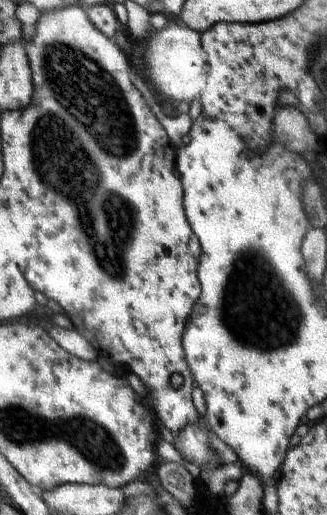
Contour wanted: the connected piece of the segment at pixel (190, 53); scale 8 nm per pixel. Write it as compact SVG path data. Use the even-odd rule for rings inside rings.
M169 21L163 30L154 30L140 50L147 79L159 92L159 96L171 100L169 104L191 104L201 96L207 76L207 56L201 44L200 33Z

